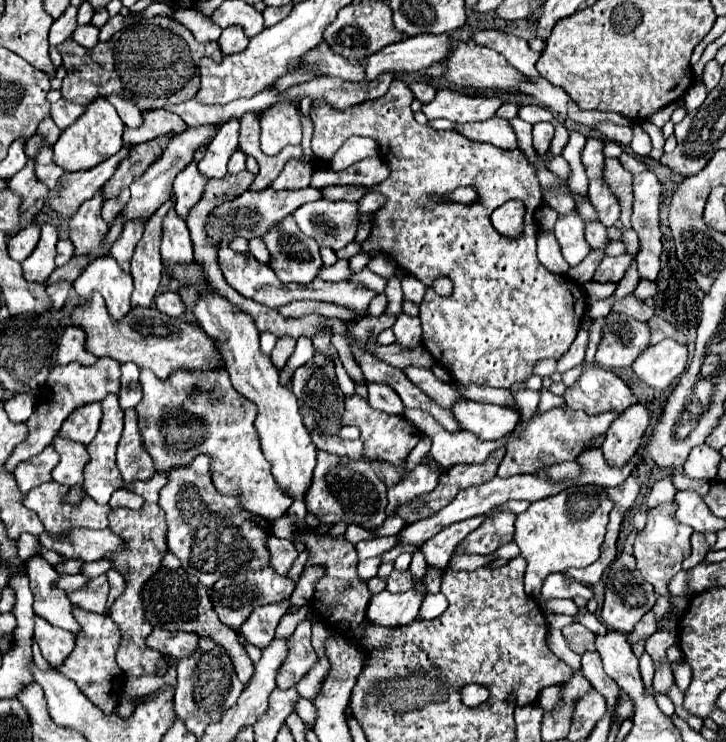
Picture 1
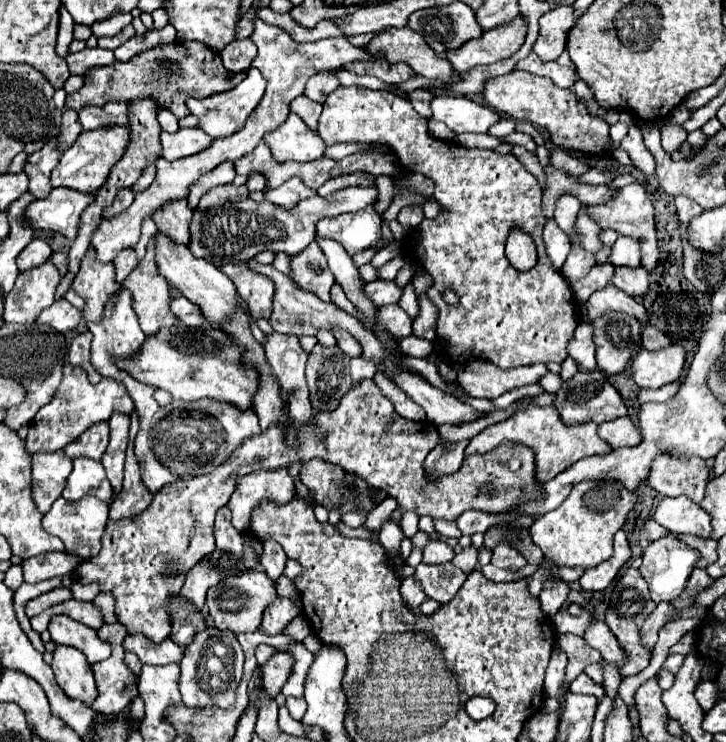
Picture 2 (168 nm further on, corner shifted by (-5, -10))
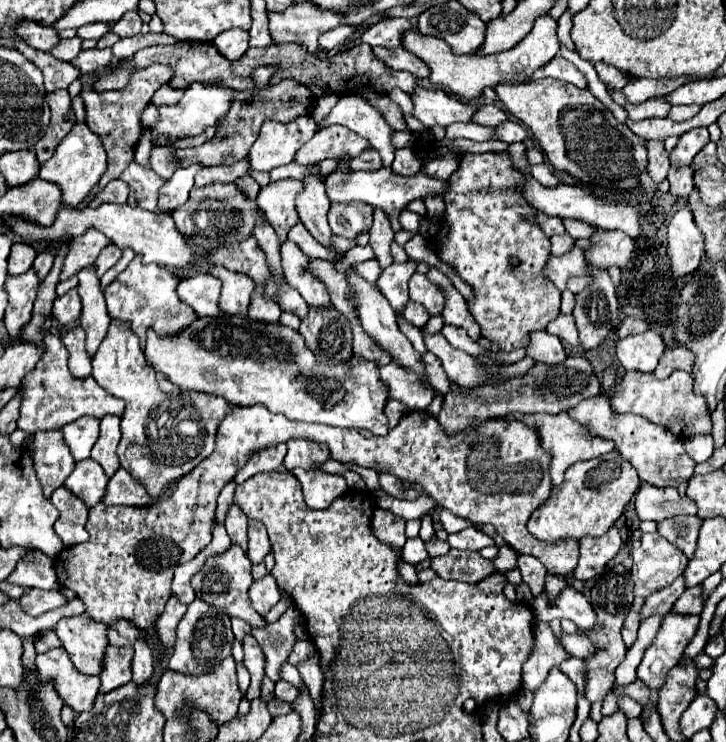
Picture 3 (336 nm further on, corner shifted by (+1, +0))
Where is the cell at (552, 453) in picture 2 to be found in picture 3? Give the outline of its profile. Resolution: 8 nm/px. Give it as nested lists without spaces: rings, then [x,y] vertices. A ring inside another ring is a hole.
[[[512,412],[512,414],[502,418],[506,422],[518,420],[518,422],[526,424],[526,426],[532,426],[538,432],[542,448],[550,454],[550,478],[552,478],[554,486],[558,486],[564,480],[566,468],[570,468],[574,462],[590,460],[590,458],[596,458],[596,456],[602,456],[602,454],[608,454],[608,452],[614,450],[614,442],[612,440],[604,440],[604,438],[592,436],[592,434],[588,434],[588,430],[582,424],[576,424],[576,420],[572,420],[572,418],[564,420],[564,418],[570,418],[570,416],[566,412],[556,414],[556,416],[550,416],[550,414],[532,414],[532,416],[526,416],[526,414]]]

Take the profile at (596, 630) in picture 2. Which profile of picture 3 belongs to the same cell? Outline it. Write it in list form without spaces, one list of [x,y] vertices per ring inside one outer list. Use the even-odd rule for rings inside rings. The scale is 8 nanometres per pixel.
[[[566,588],[554,602],[550,602],[546,598],[546,594],[540,596],[540,598],[534,598],[532,612],[536,612],[536,620],[540,620],[540,622],[552,622],[552,620],[568,618],[582,632],[590,632],[596,626],[594,608],[574,588]]]

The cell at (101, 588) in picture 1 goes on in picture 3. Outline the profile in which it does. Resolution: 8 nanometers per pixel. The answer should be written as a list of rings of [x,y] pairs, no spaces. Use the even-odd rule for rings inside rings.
[[[34,588],[34,590],[30,590],[30,594],[24,594],[20,598],[22,610],[30,616],[40,616],[40,614],[54,610],[54,608],[60,608],[64,604],[68,604],[68,598],[60,590]]]

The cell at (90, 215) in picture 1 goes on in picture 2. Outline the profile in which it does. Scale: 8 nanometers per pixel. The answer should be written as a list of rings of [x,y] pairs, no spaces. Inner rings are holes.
[[[90,248],[82,258],[80,272],[74,278],[72,290],[84,298],[84,320],[100,322],[104,318],[106,306],[112,296],[118,294],[122,286],[114,280],[114,264],[102,264],[96,260]]]

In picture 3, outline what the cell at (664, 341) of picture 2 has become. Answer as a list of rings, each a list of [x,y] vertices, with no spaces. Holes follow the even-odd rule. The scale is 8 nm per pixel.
[[[624,318],[616,334],[618,334],[620,338],[626,338],[626,336],[632,336],[632,334],[646,332],[648,328],[650,328],[650,324],[648,324],[646,320],[640,320],[640,318]]]

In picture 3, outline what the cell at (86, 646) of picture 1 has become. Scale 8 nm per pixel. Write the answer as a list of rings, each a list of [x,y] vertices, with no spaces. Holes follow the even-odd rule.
[[[108,646],[104,652],[104,660],[102,660],[102,670],[100,670],[100,692],[112,692],[124,684],[130,682],[132,672],[130,672],[130,660],[132,660],[134,652],[132,648],[116,648],[116,646]]]

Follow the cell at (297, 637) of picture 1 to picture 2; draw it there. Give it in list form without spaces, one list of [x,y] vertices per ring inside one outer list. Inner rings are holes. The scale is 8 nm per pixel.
[[[276,652],[270,656],[270,660],[260,666],[262,670],[262,688],[266,690],[266,694],[270,694],[272,698],[276,698],[276,694],[282,690],[286,678],[290,676],[292,670],[292,656],[286,652]]]

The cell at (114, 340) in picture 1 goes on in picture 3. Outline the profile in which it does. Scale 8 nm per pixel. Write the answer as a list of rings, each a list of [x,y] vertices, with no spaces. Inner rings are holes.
[[[220,316],[220,318],[198,318],[194,320],[190,326],[186,326],[184,330],[180,330],[174,336],[162,338],[158,336],[152,328],[150,328],[150,336],[146,340],[146,362],[154,372],[164,374],[172,384],[180,386],[182,390],[196,390],[196,392],[206,392],[206,394],[214,394],[214,396],[222,396],[226,398],[230,404],[234,406],[254,406],[254,404],[264,404],[266,408],[270,408],[270,412],[280,412],[290,420],[300,420],[300,422],[320,422],[320,424],[328,424],[328,426],[338,426],[338,428],[356,428],[356,430],[370,430],[372,434],[384,436],[388,432],[388,420],[384,416],[384,404],[388,400],[388,392],[384,392],[384,384],[380,384],[380,374],[376,372],[376,364],[368,362],[368,360],[360,360],[356,356],[352,356],[348,362],[344,364],[318,364],[314,358],[314,352],[310,352],[304,344],[304,338],[298,332],[292,332],[290,328],[282,326],[282,324],[256,324],[254,320],[242,318],[242,316]]]

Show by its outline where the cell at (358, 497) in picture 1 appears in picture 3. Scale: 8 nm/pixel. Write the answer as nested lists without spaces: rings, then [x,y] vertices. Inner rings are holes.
[[[288,440],[288,454],[284,458],[286,468],[318,470],[326,460],[330,460],[330,456],[324,444],[312,444],[310,440]]]

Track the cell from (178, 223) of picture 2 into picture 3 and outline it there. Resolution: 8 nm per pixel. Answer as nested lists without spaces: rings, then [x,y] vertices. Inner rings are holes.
[[[132,162],[122,172],[120,180],[124,180],[126,184],[130,184],[132,190],[136,190],[138,204],[144,210],[160,212],[160,208],[158,208],[158,192],[162,188],[164,180],[160,180],[160,176],[156,172],[152,172],[152,168],[142,168],[136,162]]]

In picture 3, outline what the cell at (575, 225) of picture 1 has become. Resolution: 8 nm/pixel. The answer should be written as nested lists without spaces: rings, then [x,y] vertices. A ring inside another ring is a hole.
[[[538,164],[532,168],[532,176],[542,184],[542,186],[548,186],[548,188],[554,188],[560,184],[560,178],[556,176],[554,168],[550,164]]]

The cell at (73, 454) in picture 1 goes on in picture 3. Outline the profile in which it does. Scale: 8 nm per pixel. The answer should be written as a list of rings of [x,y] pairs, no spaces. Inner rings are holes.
[[[88,458],[88,460],[76,462],[74,472],[64,482],[64,488],[68,488],[72,494],[86,500],[88,508],[92,508],[102,500],[106,484],[108,484],[108,476],[100,468],[100,464]]]

